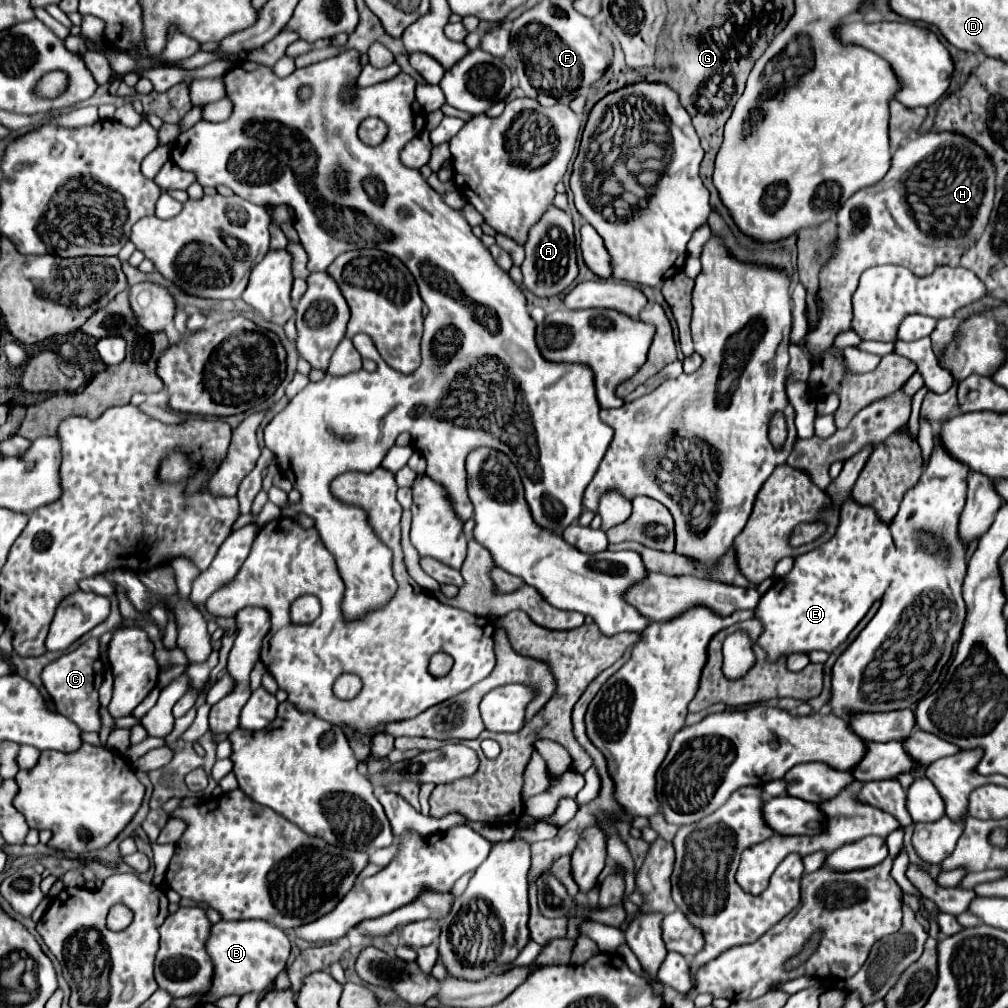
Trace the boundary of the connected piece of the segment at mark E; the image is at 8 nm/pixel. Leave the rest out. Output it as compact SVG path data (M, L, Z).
M848 499L840 509L840 523L836 535L824 545L816 547L810 553L796 557L792 571L786 577L774 581L774 585L760 597L754 617L762 623L762 633L758 645L766 651L770 663L780 657L790 657L792 653L812 653L826 651L832 653L840 643L846 641L850 631L864 619L874 601L882 599L894 575L894 543L890 529L872 507L862 507Z

